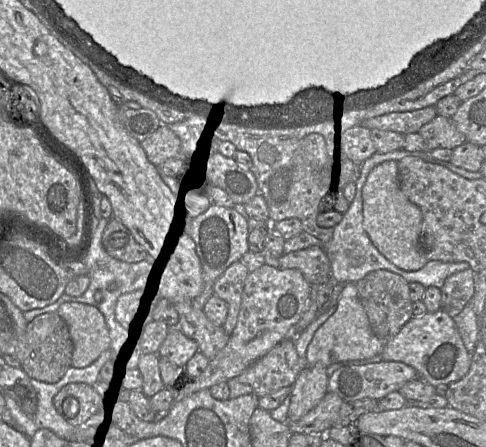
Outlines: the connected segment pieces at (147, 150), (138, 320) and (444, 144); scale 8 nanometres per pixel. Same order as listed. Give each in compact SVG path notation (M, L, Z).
M161 125L145 141L141 142L140 146L147 160L157 166L179 155L180 142L167 126Z
M147 283L140 289L119 296L114 317L121 330L135 330L147 318Z
M436 116L430 123L424 125L418 133L426 144L426 150L436 148L454 148L467 142L466 137L457 130L451 118Z

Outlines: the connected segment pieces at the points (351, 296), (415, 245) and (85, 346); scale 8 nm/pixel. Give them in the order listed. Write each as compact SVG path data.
M345 283L334 314L315 332L306 352L308 365L321 363L326 368L334 363L348 362L381 354L384 341L373 332L358 297L355 283Z
M385 161L374 167L362 188L363 227L373 245L392 264L405 271L417 271L428 262L420 244L422 213L402 192L398 161Z
M64 302L56 313L66 324L72 342L71 367L90 365L105 350L107 331L101 313L80 302Z

